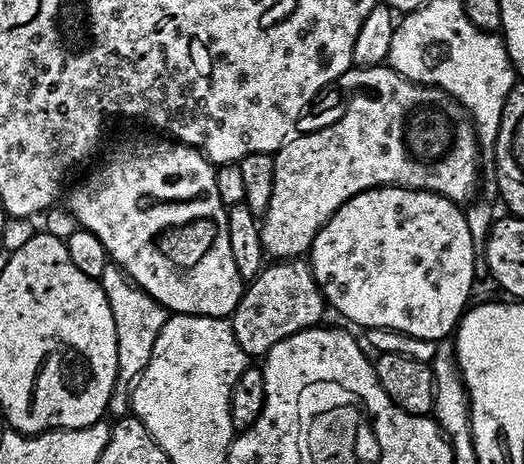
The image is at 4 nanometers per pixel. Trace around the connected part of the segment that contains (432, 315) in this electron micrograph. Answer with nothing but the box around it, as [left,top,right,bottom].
[307,185,475,342]

